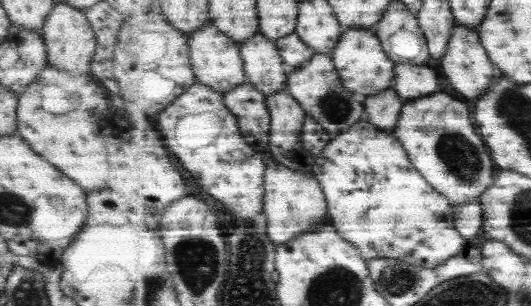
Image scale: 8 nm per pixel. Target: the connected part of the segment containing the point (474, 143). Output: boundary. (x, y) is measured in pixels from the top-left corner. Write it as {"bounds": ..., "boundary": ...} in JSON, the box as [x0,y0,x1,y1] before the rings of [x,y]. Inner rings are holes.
{"bounds":[396,90,495,208],"boundary":[[[440,90],[437,93],[430,94],[417,100],[409,100],[404,106],[397,130],[396,136],[404,143],[412,161],[416,163],[416,168],[433,184],[433,187],[441,194],[449,196],[453,200],[453,208],[463,207],[471,201],[480,201],[481,197],[495,185],[495,160],[491,158],[489,152],[490,146],[485,144],[482,134],[477,132],[478,124],[473,120],[474,104],[465,104],[463,98],[451,96],[447,92]],[[427,112],[441,112],[441,126],[445,122],[445,130],[449,132],[449,138],[431,138],[425,120]]]}

